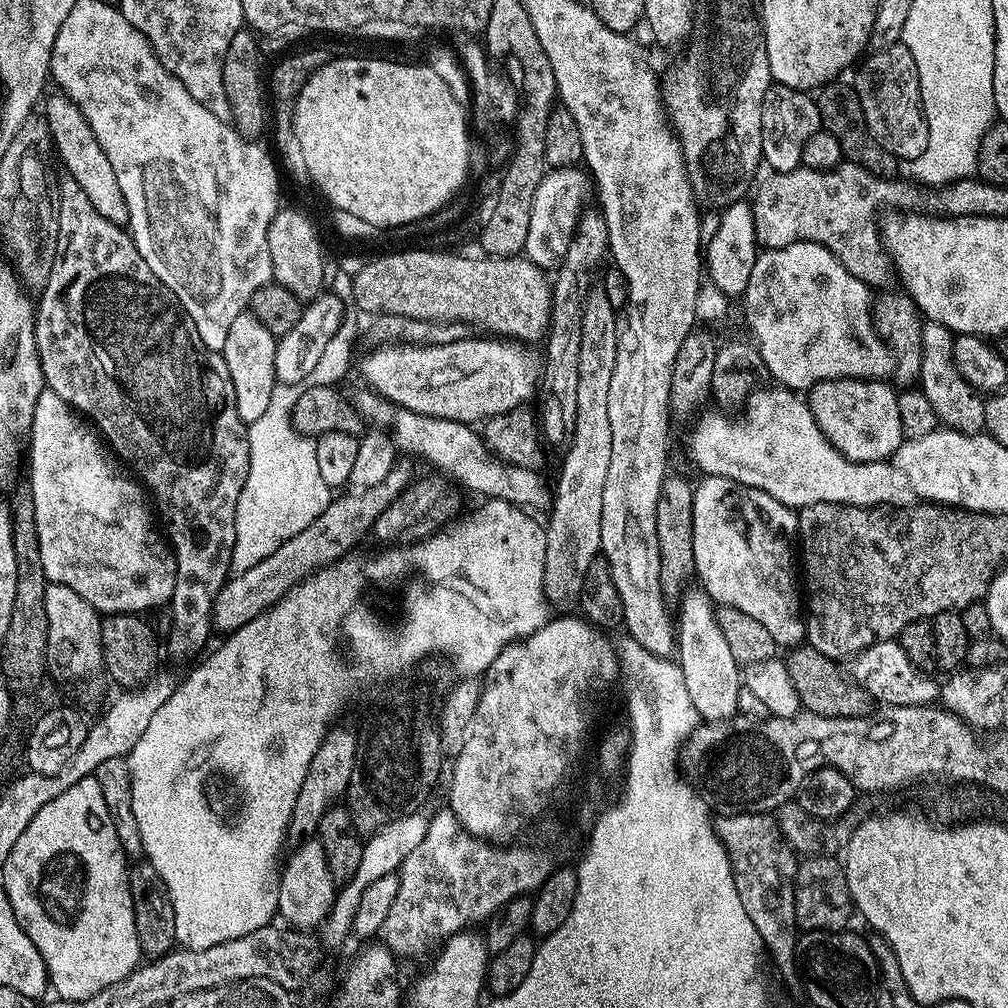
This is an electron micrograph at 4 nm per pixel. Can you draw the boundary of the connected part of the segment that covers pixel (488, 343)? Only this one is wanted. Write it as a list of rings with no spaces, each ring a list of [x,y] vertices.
[[[469,338],[462,342],[450,342],[446,346],[426,346],[425,348],[419,348],[413,344],[382,344],[373,347],[373,352],[365,354],[361,360],[358,360],[358,368],[360,364],[360,372],[364,375],[364,380],[369,389],[375,392],[377,396],[383,396],[385,400],[390,401],[391,404],[396,404],[400,408],[410,410],[414,414],[422,414],[423,416],[433,416],[434,418],[446,418],[447,420],[461,420],[463,424],[475,425],[476,420],[479,422],[487,421],[489,416],[497,416],[498,414],[506,414],[507,412],[514,411],[515,408],[527,405],[528,399],[532,395],[534,397],[538,392],[538,385],[541,383],[542,373],[542,360],[541,357],[535,356],[531,352],[531,347],[525,346],[520,342],[513,342],[507,338],[484,338],[488,340],[476,340],[477,338]]]

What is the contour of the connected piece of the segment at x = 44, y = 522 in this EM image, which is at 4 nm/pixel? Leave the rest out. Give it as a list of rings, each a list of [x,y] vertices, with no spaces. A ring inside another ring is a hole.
[[[45,390],[38,394],[34,406],[32,429],[26,437],[26,462],[27,458],[27,483],[34,498],[45,581],[70,586],[74,594],[86,598],[97,612],[109,616],[120,612],[144,614],[147,608],[160,608],[163,604],[165,607],[174,594],[176,555],[154,519],[145,489],[129,475],[99,431],[76,409],[58,398],[58,394]]]

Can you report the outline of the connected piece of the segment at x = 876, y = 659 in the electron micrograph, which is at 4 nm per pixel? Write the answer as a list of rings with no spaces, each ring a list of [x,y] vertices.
[[[879,640],[874,646],[862,649],[851,657],[851,664],[850,679],[860,688],[866,689],[873,701],[881,705],[922,706],[937,703],[937,681],[932,681],[928,677],[931,675],[925,669],[910,662],[906,650],[902,650],[902,646],[896,640]]]

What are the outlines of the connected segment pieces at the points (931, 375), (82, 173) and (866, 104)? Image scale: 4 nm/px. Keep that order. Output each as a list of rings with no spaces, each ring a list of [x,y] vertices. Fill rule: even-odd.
[[[924,320],[921,323],[921,368],[918,388],[926,394],[926,398],[934,406],[936,419],[943,427],[973,436],[985,431],[985,397],[977,392],[974,386],[970,386],[970,382],[962,378],[962,374],[958,374],[958,366],[954,366],[952,357],[953,339],[953,332],[946,326],[933,320]]]
[[[49,95],[43,101],[42,115],[52,134],[52,147],[55,155],[57,157],[60,155],[60,160],[64,163],[63,171],[70,178],[74,178],[78,186],[82,186],[86,198],[90,198],[94,210],[98,210],[102,218],[121,226],[127,225],[126,198],[122,198],[122,190],[118,187],[114,166],[110,166],[110,161],[102,151],[102,146],[98,146],[98,138],[94,138],[94,130],[90,130],[90,122],[86,122],[86,114],[78,110],[78,106],[69,96],[55,95],[52,97]]]
[[[903,43],[892,44],[873,51],[873,56],[855,69],[854,87],[858,102],[862,102],[862,114],[870,134],[897,161],[907,162],[918,158],[926,150],[928,127],[924,107],[920,105],[920,79],[914,66],[914,54]]]

